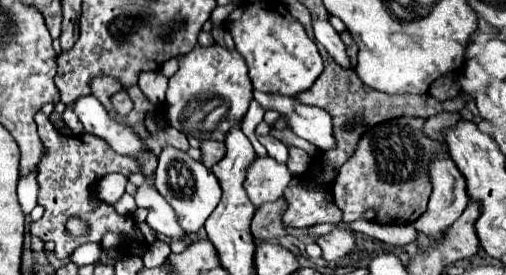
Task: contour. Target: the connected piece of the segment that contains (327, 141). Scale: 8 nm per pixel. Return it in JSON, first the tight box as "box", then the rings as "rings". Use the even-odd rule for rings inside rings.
{"box":[254,92,334,150],"rings":[[[254,92],[254,100],[264,108],[264,112],[274,110],[280,114],[280,118],[286,120],[288,128],[312,142],[318,150],[330,150],[334,148],[334,136],[332,136],[332,122],[330,116],[314,106],[306,106],[290,96],[280,94],[266,94],[266,92]]]}

